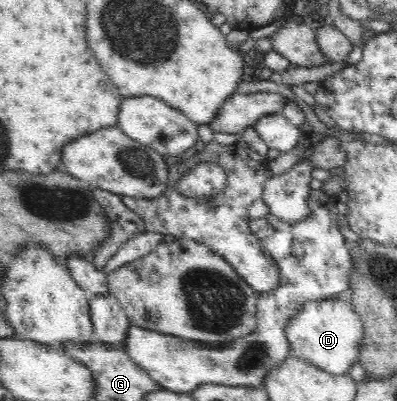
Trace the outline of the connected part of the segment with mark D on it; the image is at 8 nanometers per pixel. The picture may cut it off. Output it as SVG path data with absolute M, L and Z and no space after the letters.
M343 294L320 301L306 301L302 309L286 323L284 333L292 356L306 360L332 375L347 375L350 367L358 363L360 341L364 337L364 322L354 310L352 302Z

